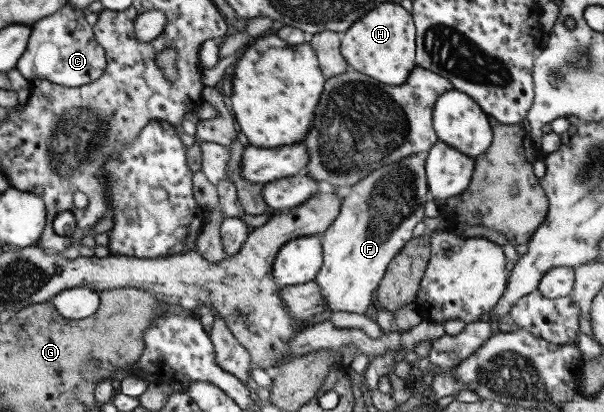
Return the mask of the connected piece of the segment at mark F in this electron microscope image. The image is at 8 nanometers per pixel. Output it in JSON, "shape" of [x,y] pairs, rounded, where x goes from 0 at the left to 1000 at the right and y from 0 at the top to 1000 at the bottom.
{"shape":[[[687,371],[684,379],[674,379],[667,388],[651,396],[644,403],[627,408],[621,417],[614,417],[603,439],[589,442],[581,454],[581,466],[568,471],[565,505],[561,519],[555,527],[555,534],[545,546],[541,561],[530,570],[533,583],[535,602],[535,641],[522,672],[522,684],[528,692],[530,706],[533,709],[535,723],[543,738],[543,752],[536,757],[536,767],[520,769],[520,779],[533,779],[535,774],[543,774],[543,767],[551,757],[560,752],[570,752],[575,757],[591,757],[591,762],[609,765],[613,752],[608,748],[616,733],[618,709],[627,694],[644,638],[662,614],[662,607],[667,604],[684,578],[684,558],[694,539],[700,536],[704,493],[709,488],[709,447],[705,439],[705,415],[704,415],[704,381],[702,374]]]}

